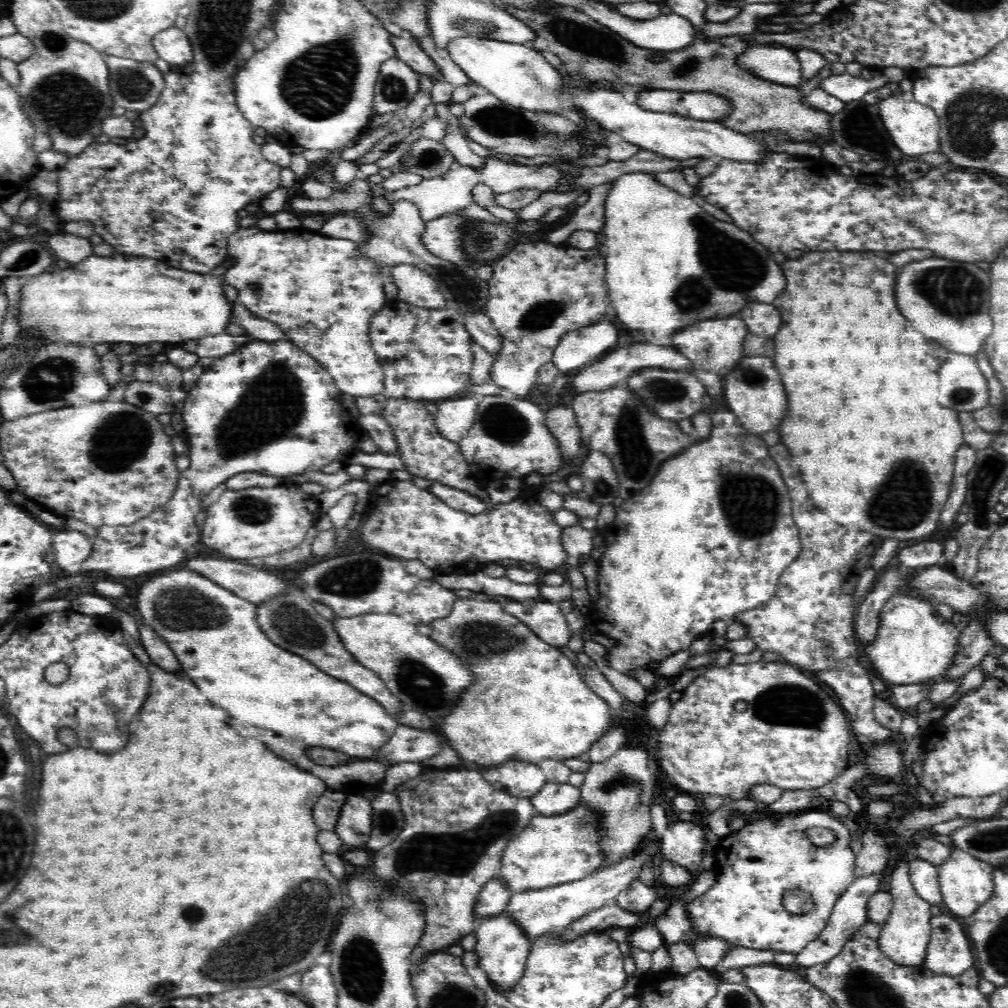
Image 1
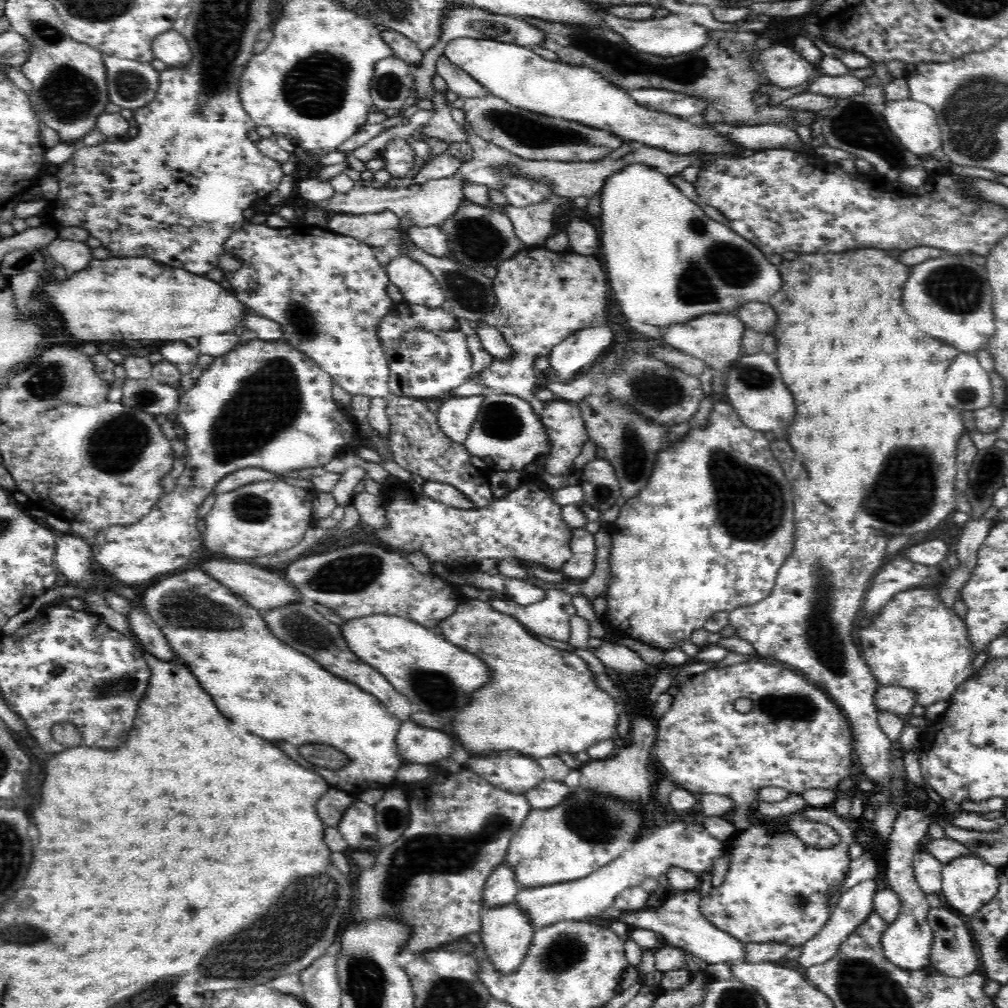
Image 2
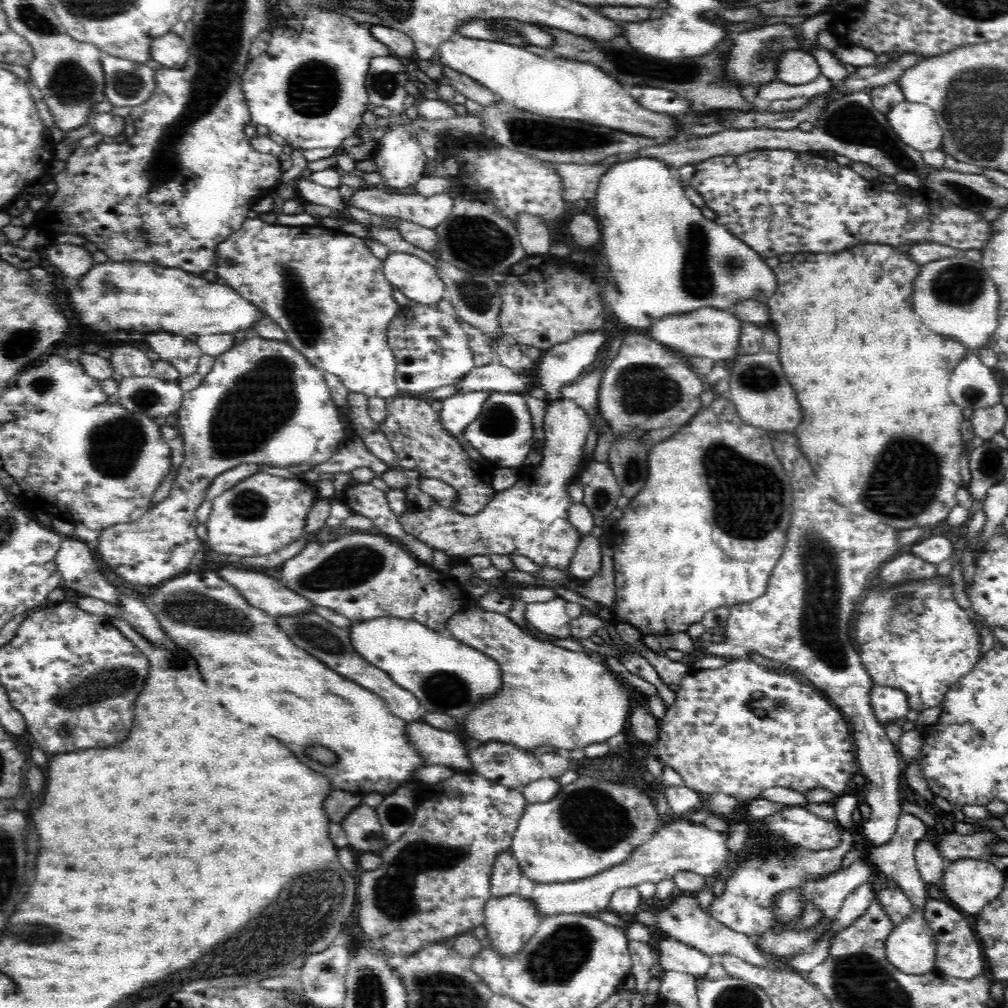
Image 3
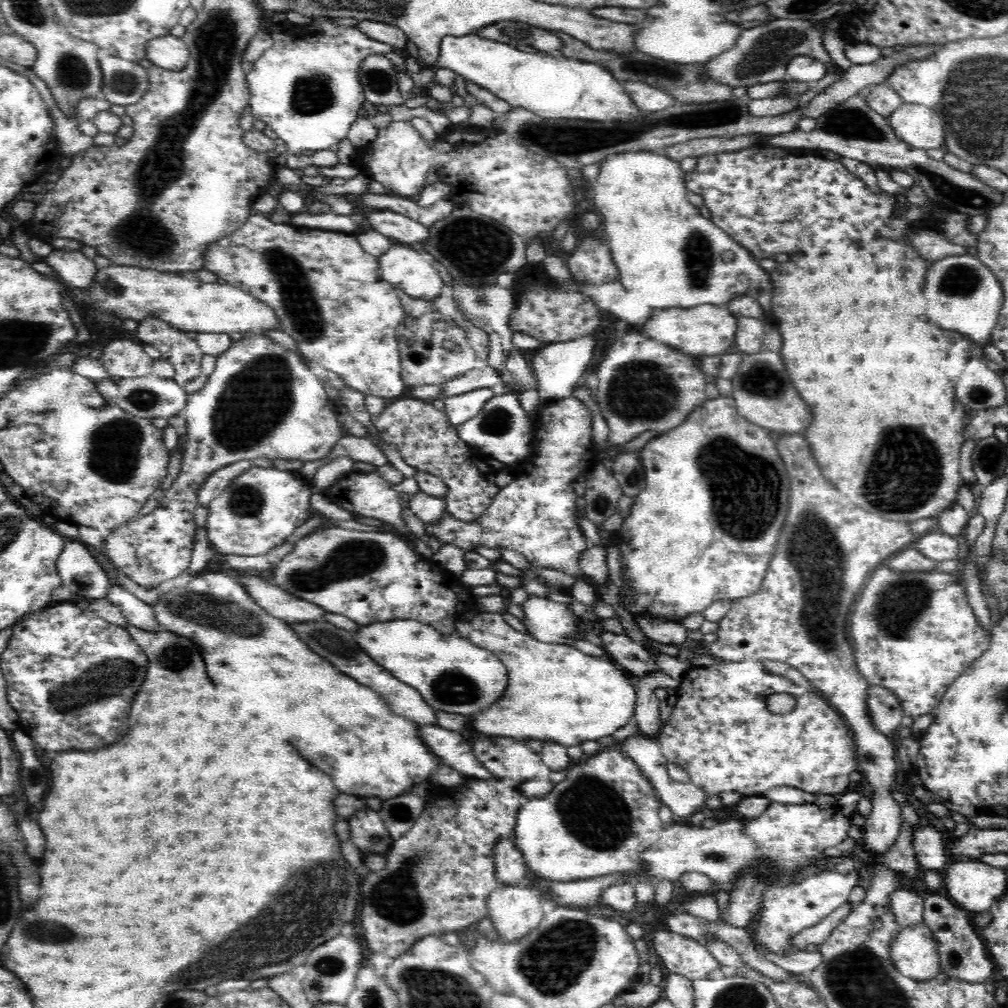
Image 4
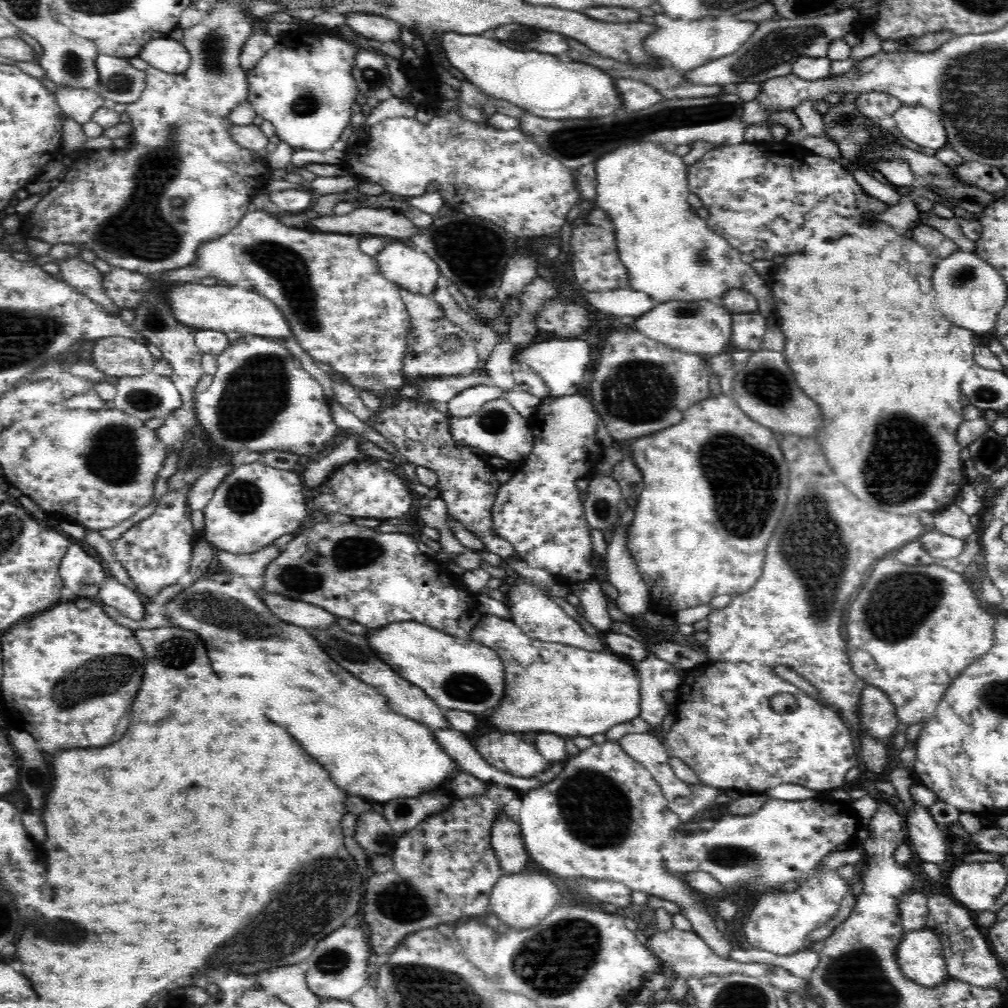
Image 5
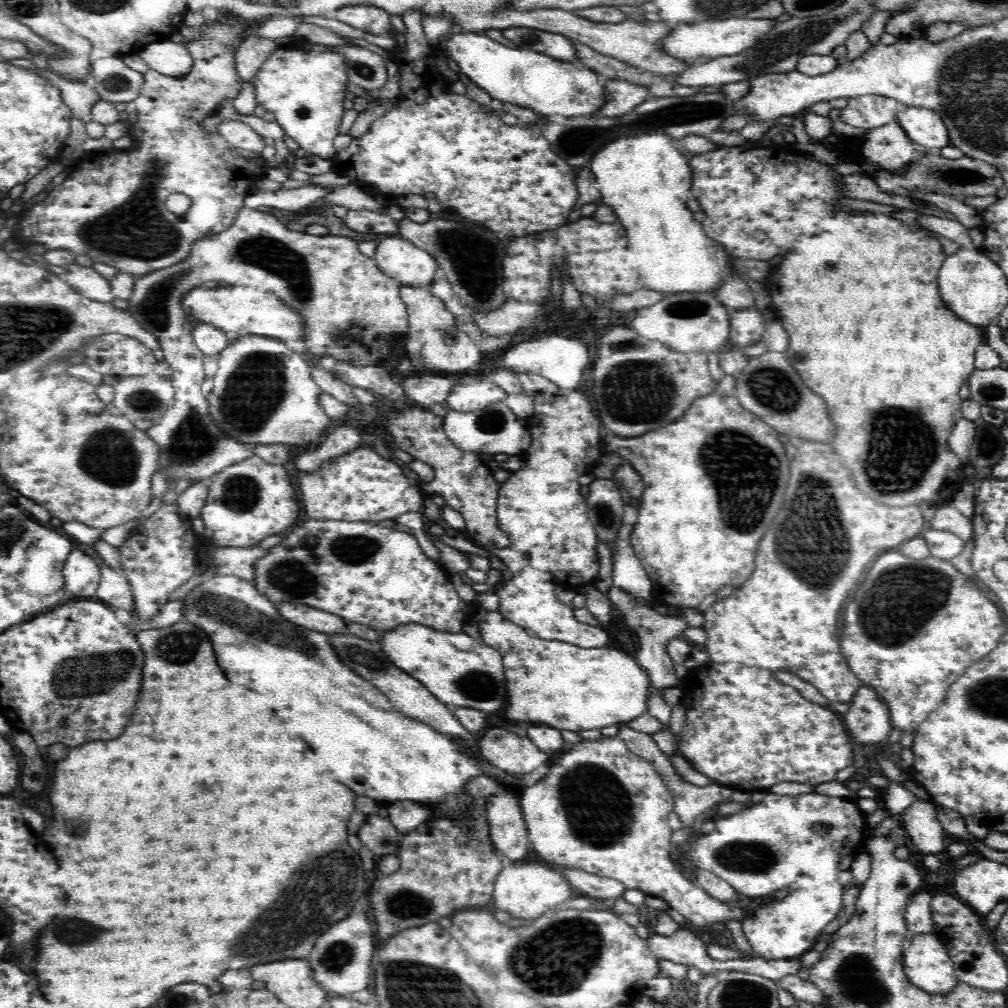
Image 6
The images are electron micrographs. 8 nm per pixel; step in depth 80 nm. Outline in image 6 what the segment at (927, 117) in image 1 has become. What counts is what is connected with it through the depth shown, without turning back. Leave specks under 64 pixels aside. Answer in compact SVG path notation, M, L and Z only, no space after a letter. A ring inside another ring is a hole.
M906 105L904 110L898 111L898 118L895 120L911 141L931 151L950 145L947 126L933 110Z

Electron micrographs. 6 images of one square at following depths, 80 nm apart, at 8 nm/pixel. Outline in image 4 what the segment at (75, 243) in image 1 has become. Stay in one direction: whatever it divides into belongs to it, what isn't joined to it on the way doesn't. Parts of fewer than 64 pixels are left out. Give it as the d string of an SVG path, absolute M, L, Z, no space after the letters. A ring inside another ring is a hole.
M53 250L45 262L65 283L79 289L87 288L98 270L94 259L86 257L81 250Z

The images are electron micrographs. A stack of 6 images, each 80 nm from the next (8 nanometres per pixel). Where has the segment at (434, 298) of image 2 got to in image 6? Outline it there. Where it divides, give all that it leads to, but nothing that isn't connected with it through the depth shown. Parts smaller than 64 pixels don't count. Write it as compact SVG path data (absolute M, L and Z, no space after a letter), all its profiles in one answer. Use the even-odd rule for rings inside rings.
M398 234L387 235L377 243L374 259L386 276L403 285L426 289L434 282L437 262Z

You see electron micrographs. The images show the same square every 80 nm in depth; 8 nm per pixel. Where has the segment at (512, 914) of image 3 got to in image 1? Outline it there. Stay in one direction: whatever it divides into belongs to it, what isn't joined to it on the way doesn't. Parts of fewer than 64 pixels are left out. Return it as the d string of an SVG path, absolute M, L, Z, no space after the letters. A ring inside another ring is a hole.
M504 911L496 916L480 919L477 925L476 952L480 956L482 970L488 974L488 980L496 982L494 989L498 989L498 993L504 992L505 989L513 989L523 977L526 961L532 950L532 940Z

